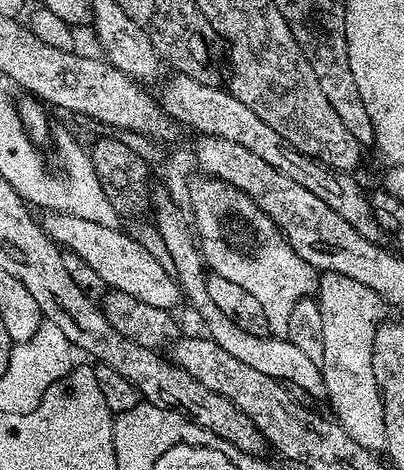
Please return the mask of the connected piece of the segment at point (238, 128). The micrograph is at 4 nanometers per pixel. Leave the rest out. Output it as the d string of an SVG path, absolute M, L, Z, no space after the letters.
M176 73L171 76L173 79L161 89L158 94L158 102L171 117L172 122L181 128L189 127L200 137L210 139L221 139L222 141L234 141L234 145L242 145L242 149L250 149L250 153L255 153L257 157L262 157L262 161L274 165L278 173L286 173L286 177L291 177L298 181L298 185L310 189L314 197L319 197L321 201L326 201L338 217L350 221L362 237L366 237L371 243L380 243L382 232L378 221L372 212L372 201L369 192L360 188L360 183L355 178L355 174L346 171L335 171L332 167L325 167L322 163L317 163L305 152L294 149L294 145L287 143L282 137L282 133L277 133L275 129L270 129L258 113L252 112L248 106L242 105L238 97L234 97L223 86L203 83L194 77Z

